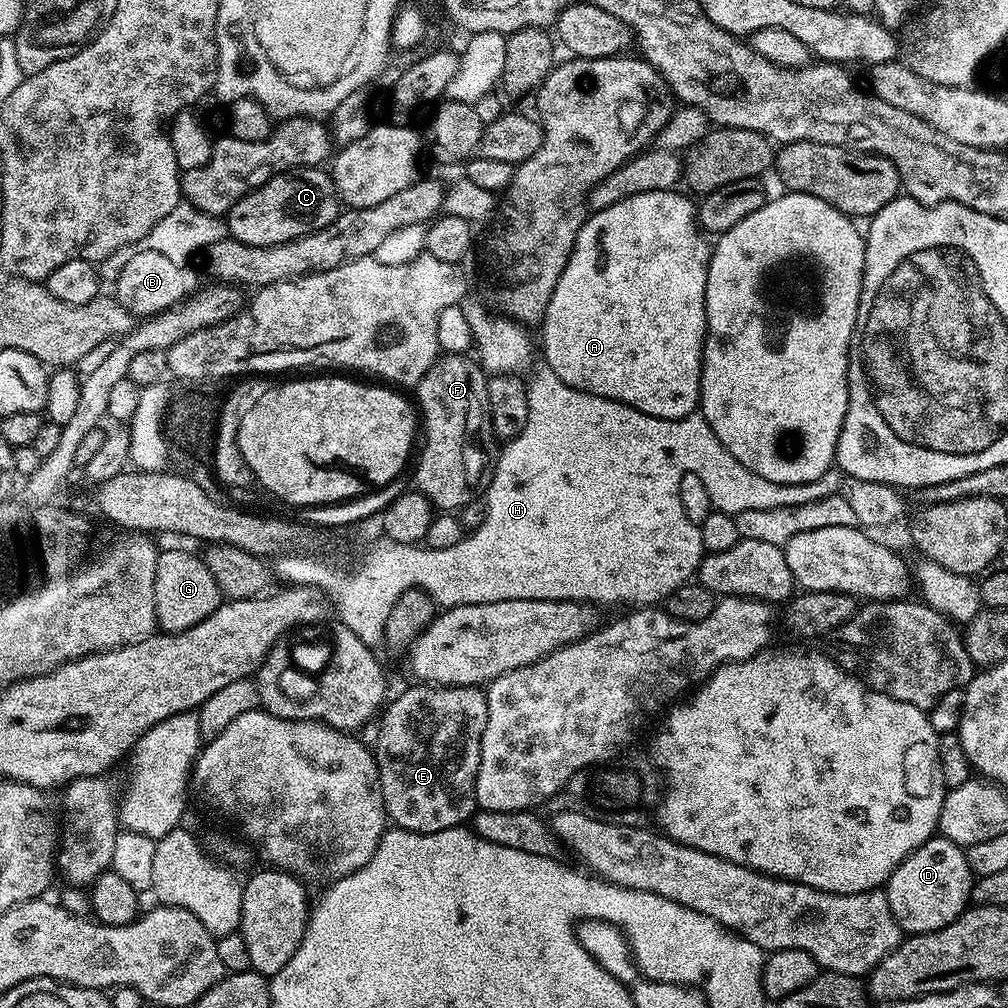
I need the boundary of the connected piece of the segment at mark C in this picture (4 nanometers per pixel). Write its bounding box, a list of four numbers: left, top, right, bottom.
[226,167,342,248]

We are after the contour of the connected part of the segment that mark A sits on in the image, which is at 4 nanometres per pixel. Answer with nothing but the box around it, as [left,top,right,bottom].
[542,190,710,420]

